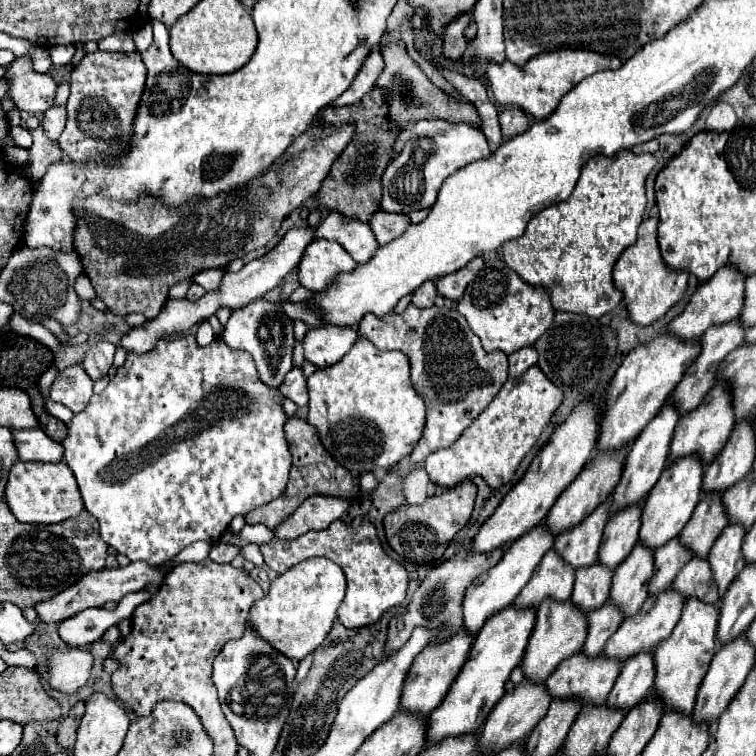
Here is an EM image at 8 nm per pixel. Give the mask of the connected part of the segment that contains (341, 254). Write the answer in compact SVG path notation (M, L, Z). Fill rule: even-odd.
M315 239L307 245L297 265L299 283L309 291L323 291L335 275L353 271L355 265L357 263L337 241Z

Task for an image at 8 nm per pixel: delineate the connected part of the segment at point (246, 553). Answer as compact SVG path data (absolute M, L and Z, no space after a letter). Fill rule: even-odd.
M245 545L245 547L241 547L241 555L247 559L247 561L251 561L253 565L263 565L263 555L261 555L261 551L259 551L259 547L257 545Z

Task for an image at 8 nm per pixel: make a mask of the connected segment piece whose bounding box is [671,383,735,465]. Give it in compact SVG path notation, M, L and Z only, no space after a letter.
M715 383L715 387L711 387L711 391L705 395L703 403L697 409L689 411L683 419L679 419L671 441L671 459L697 453L705 465L711 463L711 459L727 443L727 437L731 435L733 427L735 427L735 413L731 411L731 395L727 395L727 387L723 387L723 383Z

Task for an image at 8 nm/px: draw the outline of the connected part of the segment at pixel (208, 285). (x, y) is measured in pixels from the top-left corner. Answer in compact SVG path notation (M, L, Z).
M207 269L207 271L199 273L199 275L195 275L193 281L199 283L201 287L205 287L205 291L213 291L221 283L221 271L219 269Z

